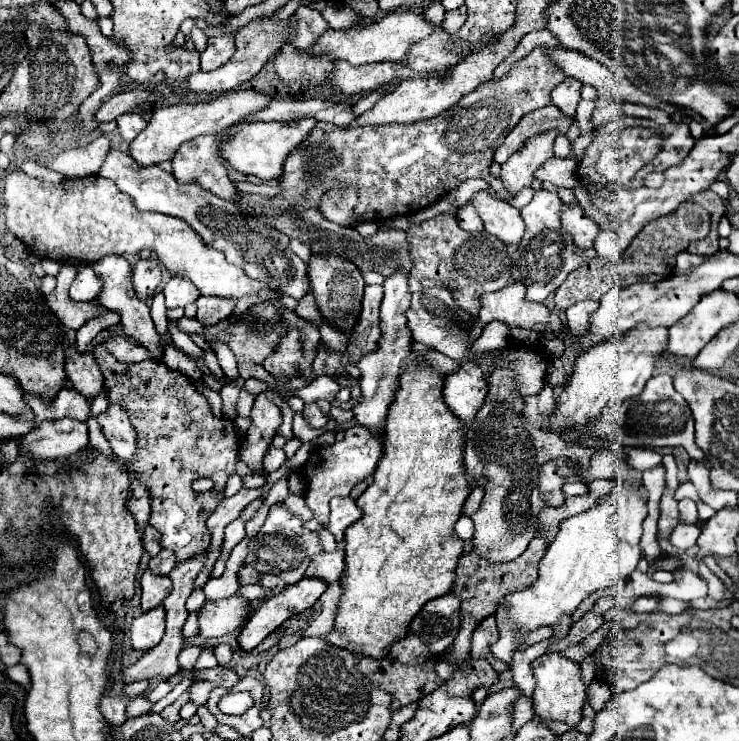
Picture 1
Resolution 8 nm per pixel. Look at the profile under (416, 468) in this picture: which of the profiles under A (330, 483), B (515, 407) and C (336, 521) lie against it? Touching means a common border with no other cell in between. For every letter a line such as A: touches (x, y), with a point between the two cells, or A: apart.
A: touches (382, 453)
B: touches (463, 456)
C: touches (354, 521)

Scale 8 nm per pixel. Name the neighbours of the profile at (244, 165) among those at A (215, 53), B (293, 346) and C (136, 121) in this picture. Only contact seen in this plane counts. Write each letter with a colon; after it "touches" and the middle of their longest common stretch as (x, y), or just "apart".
A: apart
B: apart
C: apart

